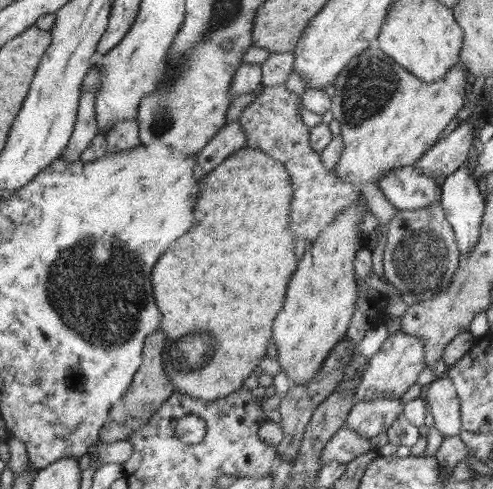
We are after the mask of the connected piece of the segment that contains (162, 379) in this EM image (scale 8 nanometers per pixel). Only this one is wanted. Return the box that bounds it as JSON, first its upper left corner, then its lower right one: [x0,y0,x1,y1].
[98,332,175,443]

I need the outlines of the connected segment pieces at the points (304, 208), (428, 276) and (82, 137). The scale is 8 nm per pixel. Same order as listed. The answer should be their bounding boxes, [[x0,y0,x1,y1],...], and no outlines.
[[237,85,364,248],[383,203,459,301],[60,68,100,163]]

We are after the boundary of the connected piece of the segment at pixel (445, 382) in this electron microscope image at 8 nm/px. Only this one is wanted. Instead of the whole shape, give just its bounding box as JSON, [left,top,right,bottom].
[425,375,462,437]

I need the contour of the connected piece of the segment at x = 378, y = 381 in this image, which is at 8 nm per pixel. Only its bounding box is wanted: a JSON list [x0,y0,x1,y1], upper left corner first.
[355,333,425,401]

